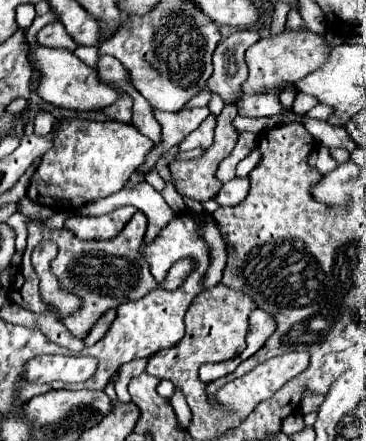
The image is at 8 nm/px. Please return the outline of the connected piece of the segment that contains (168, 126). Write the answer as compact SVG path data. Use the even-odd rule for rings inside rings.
M197 107L197 109L183 109L179 113L163 113L163 111L155 111L157 121L161 123L161 143L155 145L149 155L145 157L143 165L137 169L137 173L145 173L149 169L153 169L153 165L157 163L157 159L161 155L165 155L171 147L175 147L179 141L185 139L185 135L189 135L193 129L197 129L197 125L201 125L201 121L209 115L209 109Z

